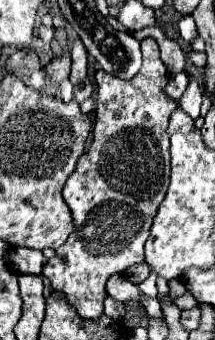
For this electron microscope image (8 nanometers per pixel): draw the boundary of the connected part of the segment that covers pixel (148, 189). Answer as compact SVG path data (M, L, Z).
M153 38L141 40L143 46L143 66L135 80L119 80L111 74L99 70L95 74L97 82L97 102L95 102L95 124L93 124L93 144L89 152L79 158L75 172L69 176L63 198L73 214L75 230L67 242L57 250L57 256L47 260L43 266L43 276L51 282L55 290L61 290L71 306L75 306L81 318L99 318L103 312L103 300L107 296L105 284L111 274L123 272L133 264L145 262L143 246L149 236L153 218L159 204L165 198L169 186L169 136L167 122L171 108L177 102L169 100L163 94L165 84L169 82L169 72L159 58L159 46Z

